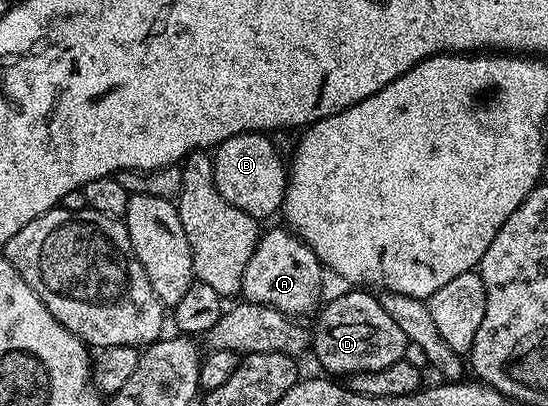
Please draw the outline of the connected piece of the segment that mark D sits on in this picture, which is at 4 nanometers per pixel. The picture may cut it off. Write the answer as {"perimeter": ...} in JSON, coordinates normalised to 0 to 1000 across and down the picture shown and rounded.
{"perimeter":[[[675,717],[639,719],[646,722],[624,722],[604,741],[600,734],[578,773],[580,803],[569,810],[569,872],[597,909],[589,911],[602,924],[677,919],[735,887],[743,847],[737,815],[701,766],[688,729]]]}

